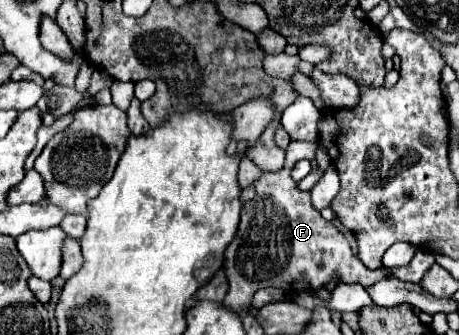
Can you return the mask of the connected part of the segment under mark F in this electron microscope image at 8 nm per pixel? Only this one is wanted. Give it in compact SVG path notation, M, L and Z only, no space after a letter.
M291 141L287 147L287 157L285 165L277 173L263 173L263 177L251 185L249 189L243 189L241 199L243 199L243 211L241 211L241 223L237 229L235 239L225 251L225 273L229 279L229 291L223 299L223 305L235 309L239 315L247 313L251 307L251 299L257 289L261 287L279 287L285 293L301 293L301 291L315 291L323 285L327 285L335 275L339 277L341 283L361 283L365 289L375 285L379 279L391 277L384 269L370 270L359 261L359 257L353 255L351 245L347 237L329 221L321 219L317 209L311 205L311 193L301 191L297 183L291 179L291 169L299 159L316 156L317 144L308 142Z

